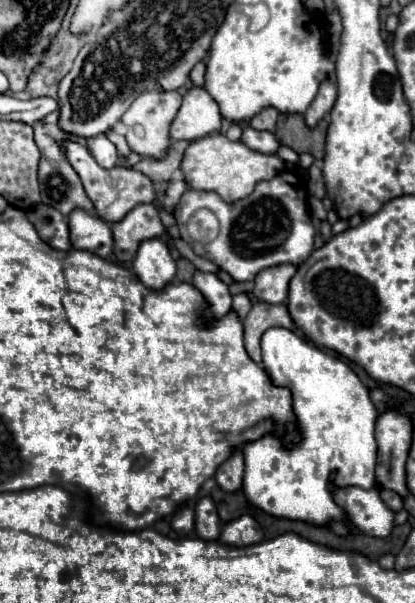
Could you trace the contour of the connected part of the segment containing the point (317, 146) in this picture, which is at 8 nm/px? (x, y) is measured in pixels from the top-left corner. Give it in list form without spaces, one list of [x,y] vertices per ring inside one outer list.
[[[279,114],[275,128],[275,136],[283,146],[293,148],[297,154],[309,152],[317,160],[321,160],[325,152],[325,134],[327,120],[321,120],[317,128],[309,128],[301,114]]]

